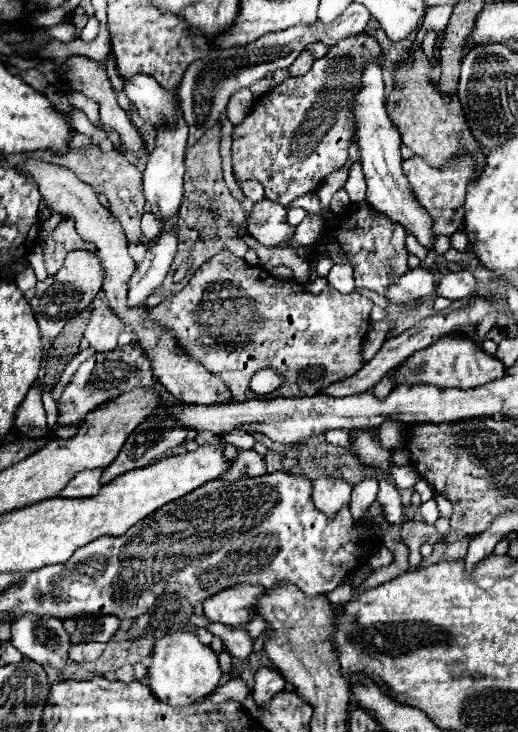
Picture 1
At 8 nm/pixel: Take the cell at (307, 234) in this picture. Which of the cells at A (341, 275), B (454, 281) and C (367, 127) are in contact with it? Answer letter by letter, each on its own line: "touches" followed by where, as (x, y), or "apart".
A: apart
B: apart
C: apart

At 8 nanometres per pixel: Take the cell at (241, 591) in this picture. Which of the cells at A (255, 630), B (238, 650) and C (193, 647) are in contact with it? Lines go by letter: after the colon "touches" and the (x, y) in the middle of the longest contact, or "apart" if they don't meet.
A: touches (249, 619)
B: touches (227, 624)
C: apart

